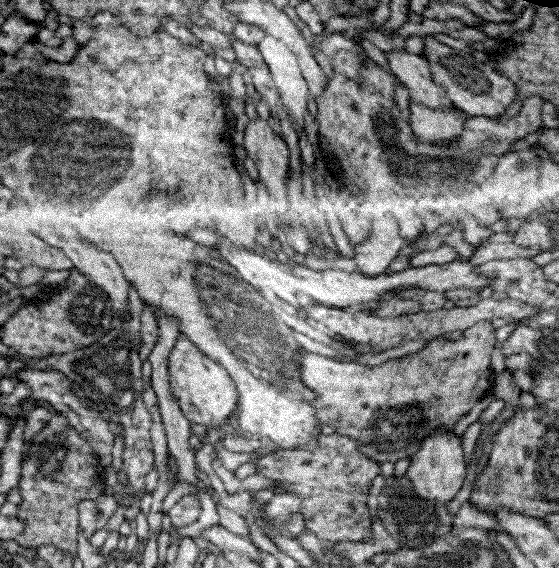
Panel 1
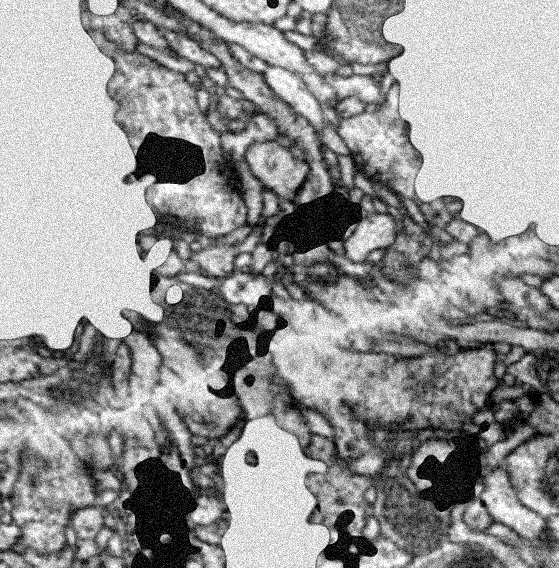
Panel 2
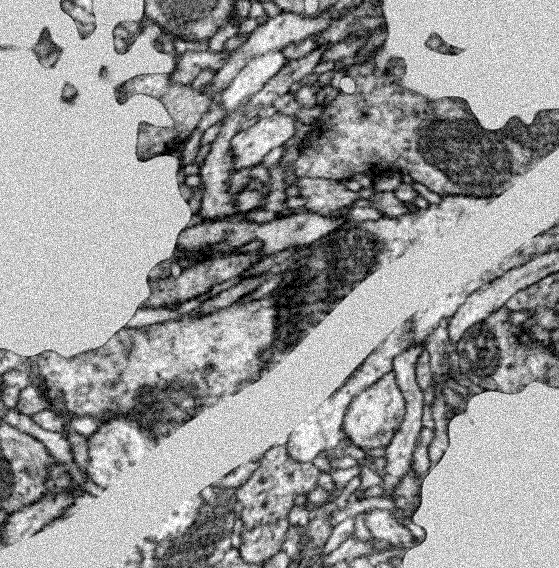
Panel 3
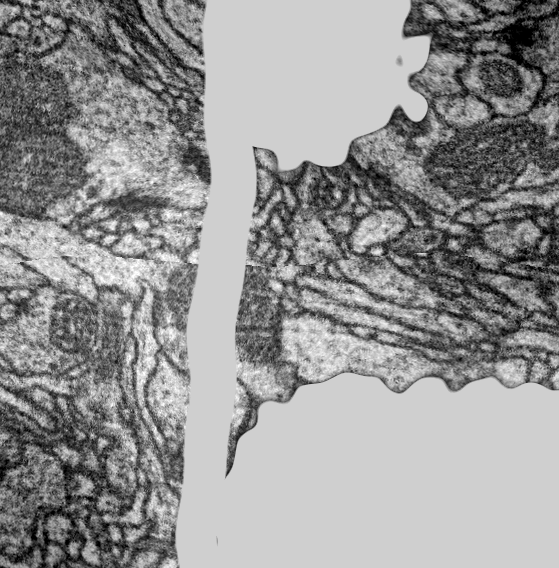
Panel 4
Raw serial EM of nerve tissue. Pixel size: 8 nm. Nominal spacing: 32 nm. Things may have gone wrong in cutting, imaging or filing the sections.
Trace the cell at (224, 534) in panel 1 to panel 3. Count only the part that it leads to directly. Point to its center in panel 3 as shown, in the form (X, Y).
(348, 550)

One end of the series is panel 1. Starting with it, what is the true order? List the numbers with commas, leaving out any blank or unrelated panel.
1, 3, 2, 4

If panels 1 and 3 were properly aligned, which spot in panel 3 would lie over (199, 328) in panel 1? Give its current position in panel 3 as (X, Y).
(377, 364)

